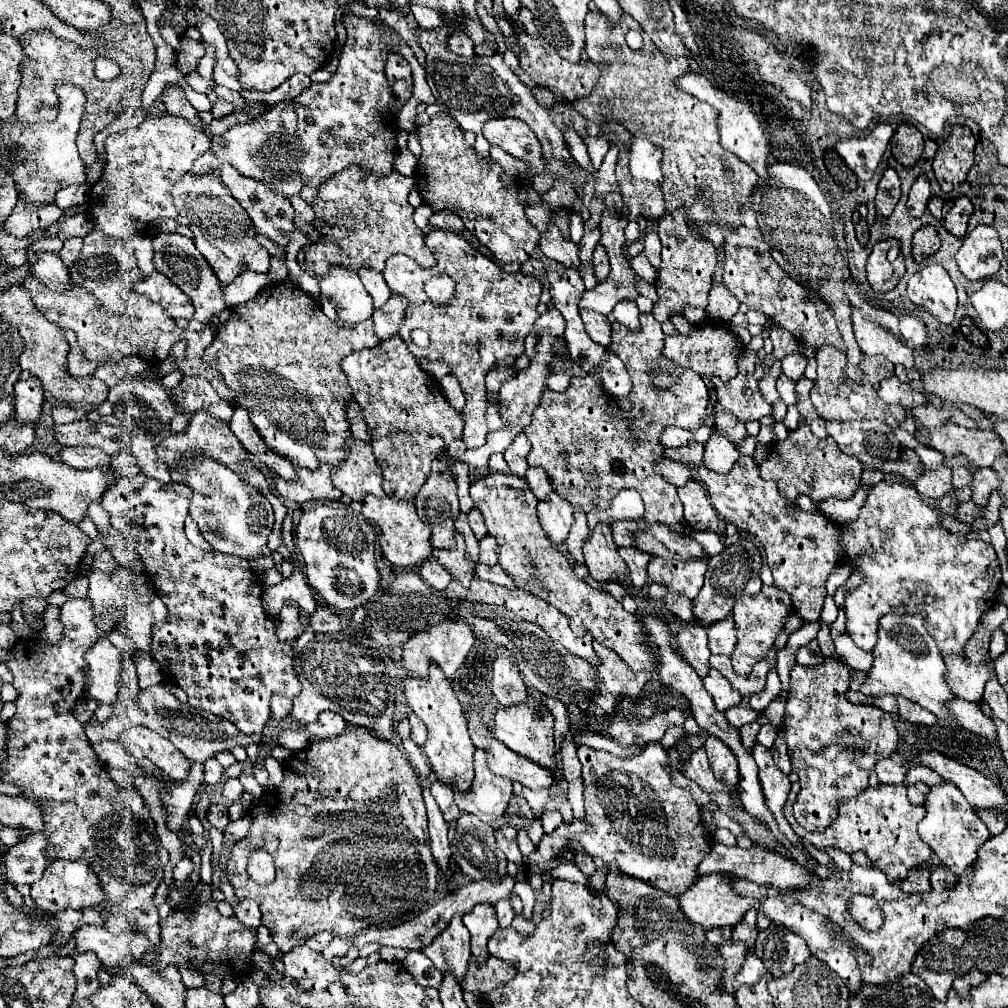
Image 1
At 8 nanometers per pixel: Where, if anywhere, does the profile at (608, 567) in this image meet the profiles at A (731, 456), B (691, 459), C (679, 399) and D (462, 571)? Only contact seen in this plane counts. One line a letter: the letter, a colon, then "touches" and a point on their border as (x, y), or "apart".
A: apart
B: apart
C: touches (612, 537)
D: apart

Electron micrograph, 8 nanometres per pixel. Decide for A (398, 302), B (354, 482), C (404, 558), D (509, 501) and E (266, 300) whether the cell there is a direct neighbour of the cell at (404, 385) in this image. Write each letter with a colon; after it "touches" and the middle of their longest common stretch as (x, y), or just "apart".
A: touches (389, 337)
B: touches (379, 467)
C: touches (398, 501)
D: apart
E: touches (345, 373)

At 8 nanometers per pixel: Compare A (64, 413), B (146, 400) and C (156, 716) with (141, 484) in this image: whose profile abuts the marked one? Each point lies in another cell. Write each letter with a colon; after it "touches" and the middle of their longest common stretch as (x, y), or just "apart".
A: apart
B: touches (152, 477)
C: touches (224, 718)

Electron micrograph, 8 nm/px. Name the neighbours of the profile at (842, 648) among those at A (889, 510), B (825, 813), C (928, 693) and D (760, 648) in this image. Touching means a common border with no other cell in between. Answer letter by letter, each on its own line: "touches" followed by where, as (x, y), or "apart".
A: touches (855, 644)
B: touches (845, 663)
C: touches (872, 660)
D: apart

